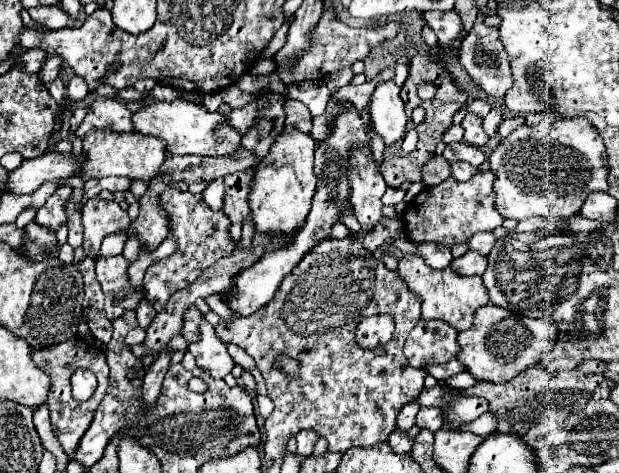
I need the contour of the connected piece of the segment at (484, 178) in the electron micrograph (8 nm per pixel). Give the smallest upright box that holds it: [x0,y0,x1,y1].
[405,170,503,246]

